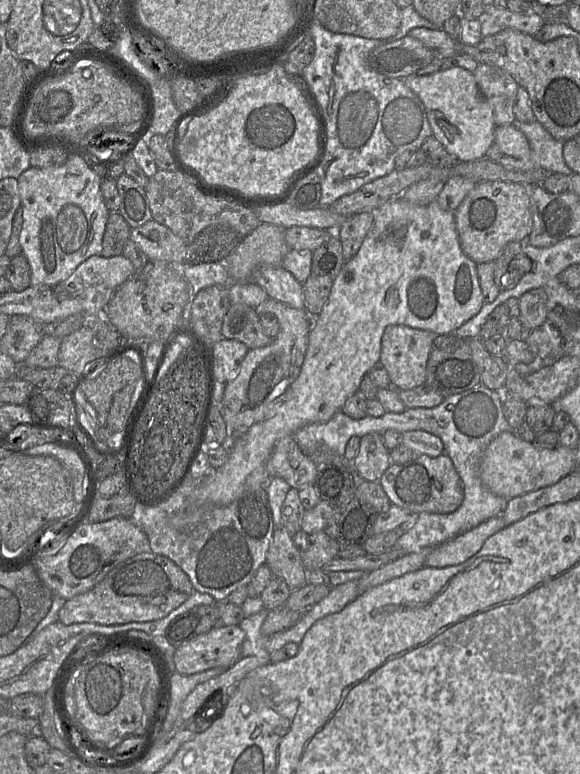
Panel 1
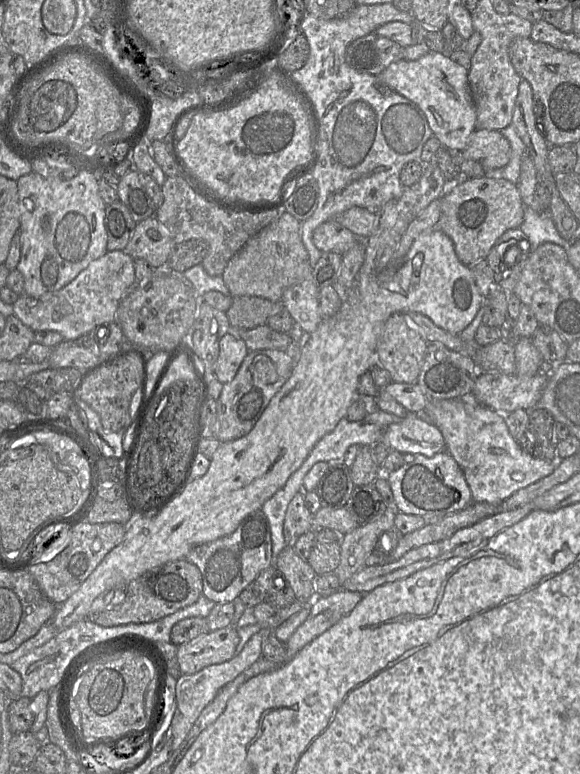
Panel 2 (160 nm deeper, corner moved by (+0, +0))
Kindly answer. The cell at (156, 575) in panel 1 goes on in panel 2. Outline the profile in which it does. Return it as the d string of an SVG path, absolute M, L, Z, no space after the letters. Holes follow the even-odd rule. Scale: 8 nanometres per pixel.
M185 559L168 562L142 574L127 585L124 600L113 607L99 613L89 613L87 619L102 627L113 627L119 625L149 623L157 621L165 616L194 604L202 595L202 575L198 567Z

